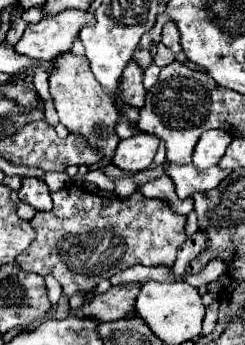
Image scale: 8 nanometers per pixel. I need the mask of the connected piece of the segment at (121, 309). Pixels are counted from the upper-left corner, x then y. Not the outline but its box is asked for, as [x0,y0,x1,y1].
[74,284,142,322]

